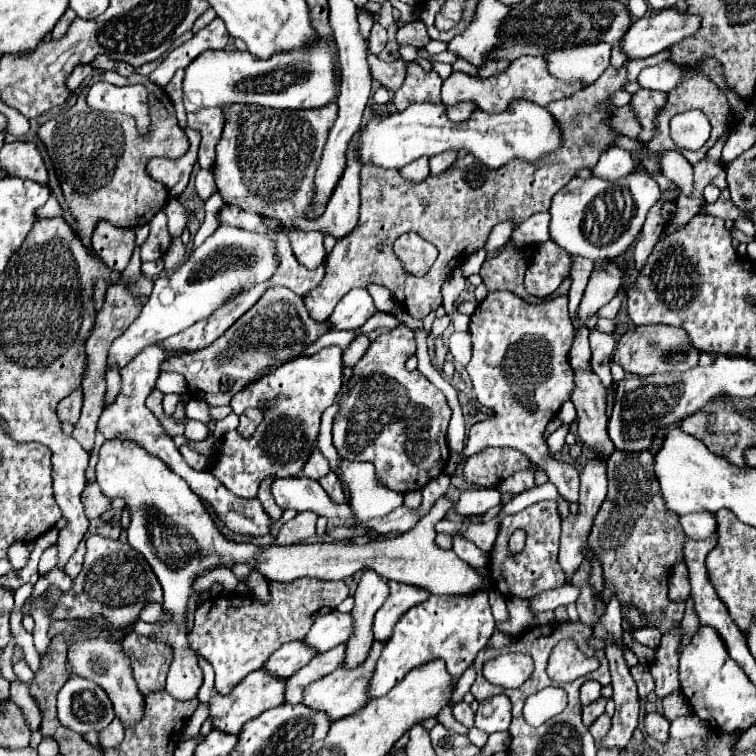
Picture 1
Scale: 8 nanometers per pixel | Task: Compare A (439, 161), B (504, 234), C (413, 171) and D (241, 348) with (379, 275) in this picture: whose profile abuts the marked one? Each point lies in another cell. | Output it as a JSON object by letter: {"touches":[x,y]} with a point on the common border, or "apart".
{"A":{"touches":[443,171]},"B":{"touches":[494,228]},"C":{"touches":[409,180]},"D":{"touches":[310,314]}}

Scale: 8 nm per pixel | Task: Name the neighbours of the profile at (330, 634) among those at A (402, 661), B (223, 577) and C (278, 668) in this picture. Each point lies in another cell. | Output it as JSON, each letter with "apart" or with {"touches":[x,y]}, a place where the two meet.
{"A":"apart","B":"apart","C":{"touches":[309,647]}}

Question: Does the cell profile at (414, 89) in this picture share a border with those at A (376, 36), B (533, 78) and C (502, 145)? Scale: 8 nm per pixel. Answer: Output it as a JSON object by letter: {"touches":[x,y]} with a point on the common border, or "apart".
{"A":"apart","B":{"touches":[440,91]},"C":{"touches":[417,103]}}

